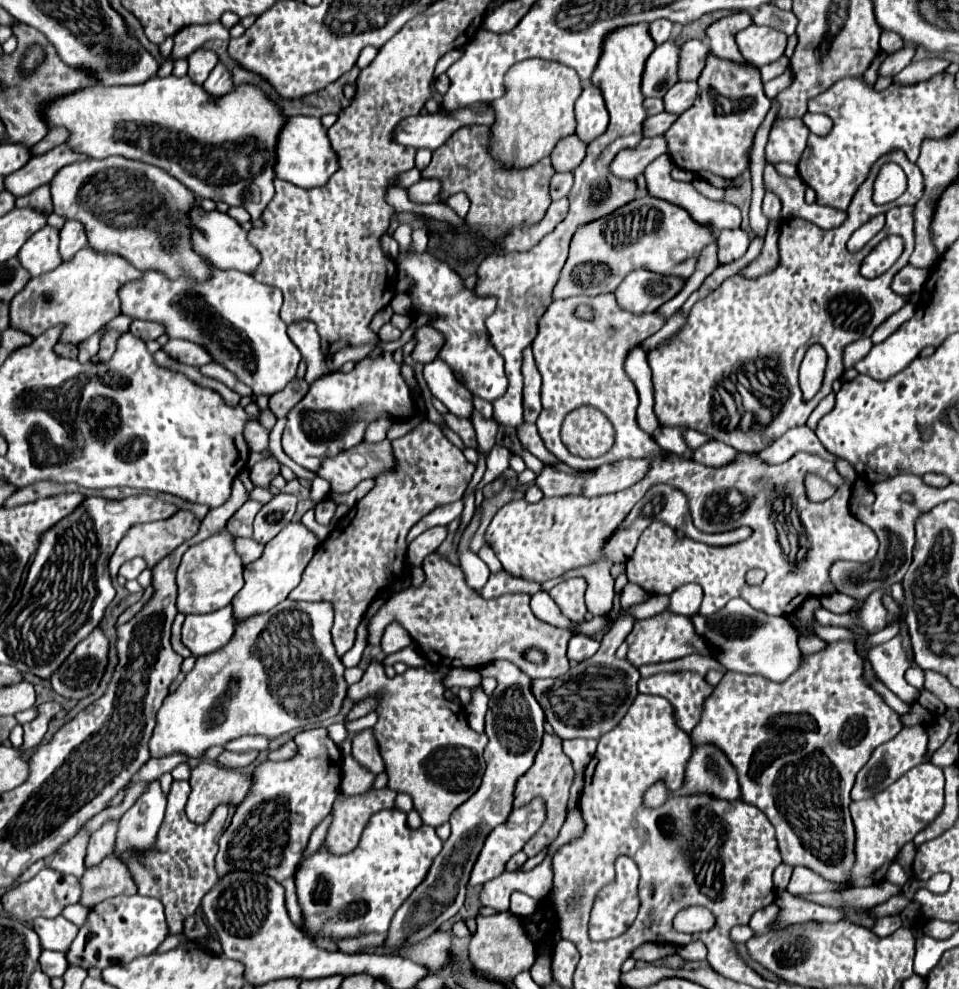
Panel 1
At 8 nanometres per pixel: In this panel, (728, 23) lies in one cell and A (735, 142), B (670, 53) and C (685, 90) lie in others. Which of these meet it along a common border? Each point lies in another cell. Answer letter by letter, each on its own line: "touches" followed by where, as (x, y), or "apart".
A: touches (724, 58)
B: apart
C: apart

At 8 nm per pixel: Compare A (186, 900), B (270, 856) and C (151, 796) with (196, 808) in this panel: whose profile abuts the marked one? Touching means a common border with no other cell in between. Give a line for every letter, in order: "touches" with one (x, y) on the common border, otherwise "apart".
A: touches (186, 803)
B: touches (247, 792)
C: apart

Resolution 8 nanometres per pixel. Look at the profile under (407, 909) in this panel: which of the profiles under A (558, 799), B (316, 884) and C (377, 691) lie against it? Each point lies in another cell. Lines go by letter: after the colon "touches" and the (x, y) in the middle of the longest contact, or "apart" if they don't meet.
A: touches (527, 770)
B: touches (414, 889)
C: touches (481, 778)

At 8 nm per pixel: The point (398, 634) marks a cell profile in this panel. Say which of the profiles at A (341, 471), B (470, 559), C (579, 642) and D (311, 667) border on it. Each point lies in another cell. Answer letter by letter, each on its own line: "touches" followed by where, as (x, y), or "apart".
A: apart
B: apart
C: apart
D: apart

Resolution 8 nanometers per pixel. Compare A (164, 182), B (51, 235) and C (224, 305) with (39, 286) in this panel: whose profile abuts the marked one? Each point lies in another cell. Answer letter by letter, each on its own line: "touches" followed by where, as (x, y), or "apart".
A: touches (118, 256)
B: touches (48, 271)
C: touches (121, 286)

